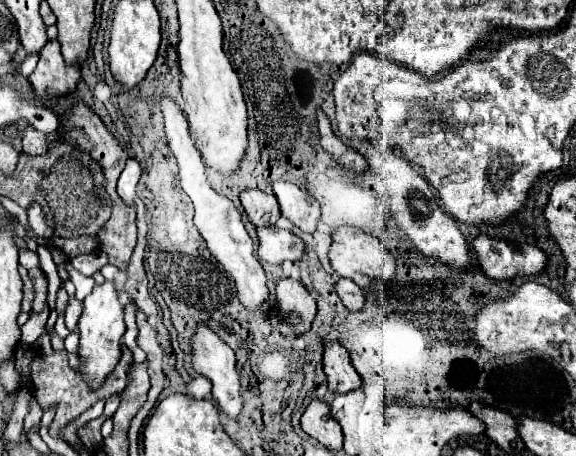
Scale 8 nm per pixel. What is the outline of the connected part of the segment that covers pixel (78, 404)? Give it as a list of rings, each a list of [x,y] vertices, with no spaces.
[[[124,348],[122,358],[120,358],[116,370],[112,372],[112,376],[108,378],[108,382],[104,382],[104,384],[100,386],[100,390],[88,390],[88,386],[84,384],[82,376],[68,366],[66,352],[54,352],[54,354],[50,354],[50,356],[38,352],[38,354],[34,356],[34,360],[32,360],[32,376],[30,376],[30,380],[32,380],[34,396],[38,398],[38,404],[40,404],[44,410],[50,408],[50,406],[56,406],[56,418],[54,418],[54,422],[52,422],[52,426],[50,426],[50,436],[56,438],[56,436],[58,436],[56,432],[58,432],[62,426],[66,426],[66,424],[72,422],[76,416],[80,416],[84,410],[88,410],[96,400],[108,398],[108,396],[112,396],[112,394],[120,394],[122,388],[126,386],[126,376],[128,376],[130,364],[132,364],[132,352],[130,352],[128,348]]]

